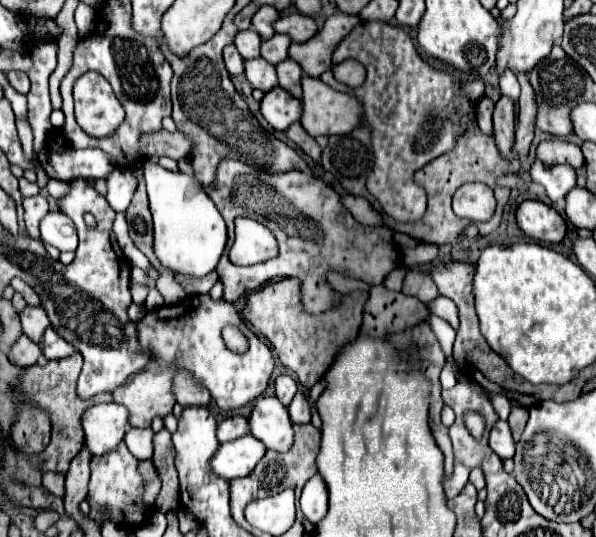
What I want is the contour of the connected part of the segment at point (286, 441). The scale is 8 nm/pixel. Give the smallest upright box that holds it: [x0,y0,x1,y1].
[249,395,293,451]

